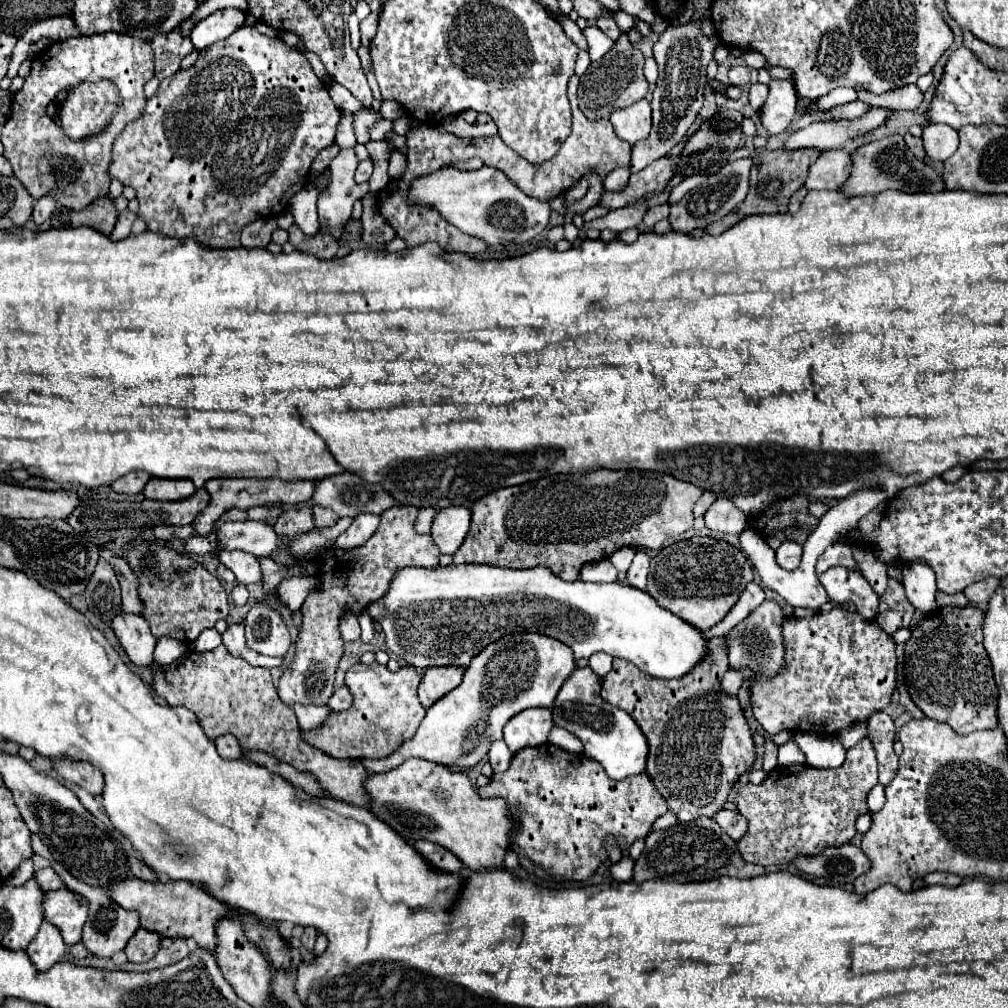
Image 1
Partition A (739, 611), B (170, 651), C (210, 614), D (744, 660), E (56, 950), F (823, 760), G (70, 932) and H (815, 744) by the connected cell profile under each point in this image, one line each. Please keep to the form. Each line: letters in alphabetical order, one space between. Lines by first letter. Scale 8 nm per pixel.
A
B
C
D
E
F H
G

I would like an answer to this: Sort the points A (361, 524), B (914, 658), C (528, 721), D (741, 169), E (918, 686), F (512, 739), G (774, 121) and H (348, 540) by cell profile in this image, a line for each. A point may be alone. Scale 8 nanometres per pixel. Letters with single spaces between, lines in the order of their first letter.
A H
B E
C F
D
G

